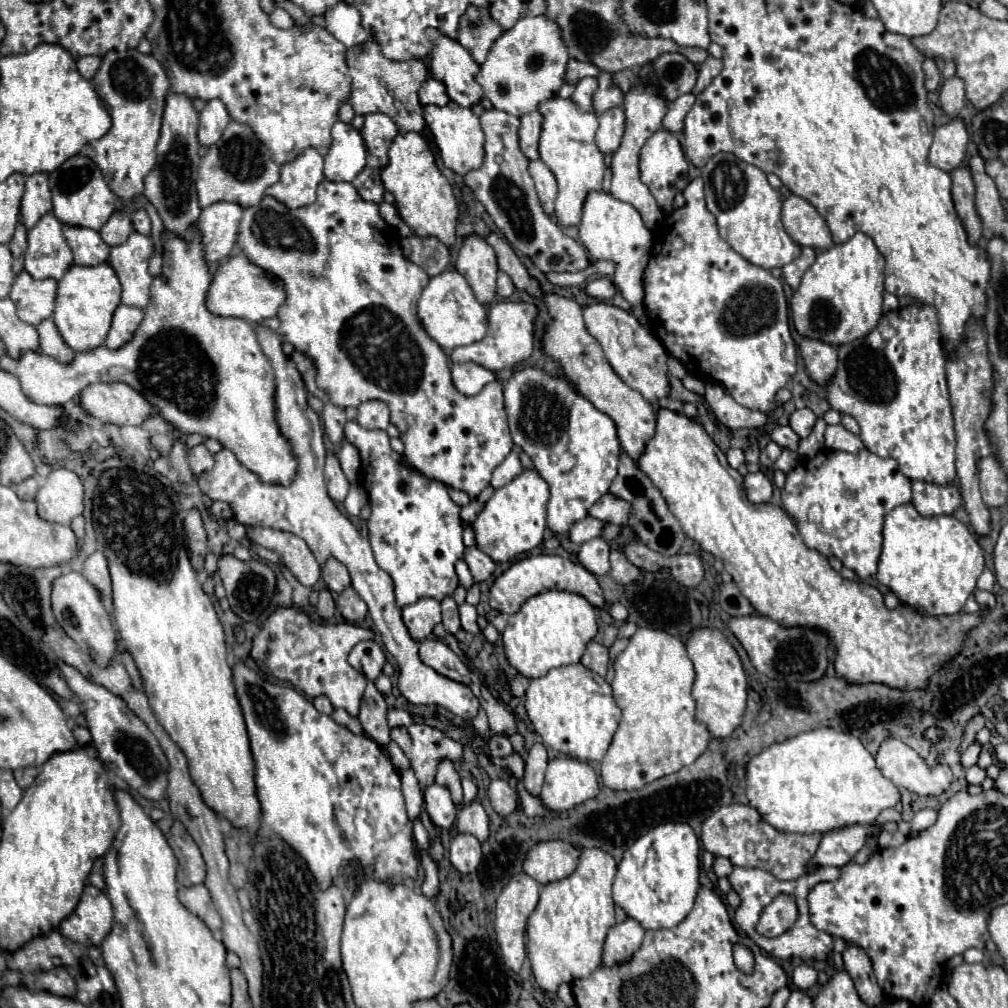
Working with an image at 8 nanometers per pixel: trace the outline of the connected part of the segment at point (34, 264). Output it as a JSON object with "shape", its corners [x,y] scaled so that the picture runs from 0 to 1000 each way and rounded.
{"shape":[[[46,211],[28,229],[28,247],[24,251],[24,267],[34,277],[60,277],[71,263],[71,249],[62,233],[62,221],[54,211]]]}

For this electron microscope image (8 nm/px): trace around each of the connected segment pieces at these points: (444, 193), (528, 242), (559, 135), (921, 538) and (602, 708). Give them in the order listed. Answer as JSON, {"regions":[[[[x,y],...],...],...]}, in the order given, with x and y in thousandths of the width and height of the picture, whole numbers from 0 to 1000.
{"regions":[[[[395,132],[385,148],[385,164],[379,166],[379,182],[383,189],[391,193],[393,207],[403,223],[411,227],[415,235],[435,235],[448,245],[450,227],[454,219],[454,203],[444,178],[433,164],[427,142],[417,132]]],[[[486,108],[476,114],[480,138],[480,162],[474,170],[466,170],[460,174],[460,182],[468,188],[472,197],[482,205],[484,213],[492,221],[492,225],[500,231],[510,249],[524,253],[528,261],[538,269],[577,269],[585,263],[581,247],[560,233],[558,227],[540,211],[530,180],[524,172],[524,158],[518,154],[514,146],[514,124],[516,118],[504,114],[496,108]]],[[[548,96],[540,100],[538,104],[534,104],[532,110],[538,114],[534,152],[554,180],[554,195],[552,195],[554,219],[560,225],[573,223],[577,215],[577,201],[585,189],[597,188],[597,176],[601,168],[599,154],[593,150],[589,142],[593,118],[589,112],[577,112],[567,98],[558,98],[558,96]]],[[[905,499],[893,501],[879,511],[876,521],[876,540],[873,559],[871,559],[871,576],[899,600],[909,602],[915,610],[942,610],[950,608],[958,594],[968,584],[968,574],[976,564],[976,549],[966,533],[966,529],[952,519],[946,511],[929,511],[917,513],[913,511]]],[[[577,658],[546,664],[542,670],[526,674],[522,705],[542,741],[554,743],[573,755],[597,755],[617,711],[605,680]]]]}

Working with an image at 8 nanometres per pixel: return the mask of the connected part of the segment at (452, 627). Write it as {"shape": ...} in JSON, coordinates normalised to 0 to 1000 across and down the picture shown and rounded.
{"shape":[[[440,592],[437,596],[438,600],[438,620],[444,628],[452,628],[456,624],[456,612],[454,612],[454,600],[448,592]]]}

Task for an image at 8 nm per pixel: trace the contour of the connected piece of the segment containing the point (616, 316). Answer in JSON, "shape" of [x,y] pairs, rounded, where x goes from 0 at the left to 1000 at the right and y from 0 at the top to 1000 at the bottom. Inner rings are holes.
{"shape":[[[587,301],[579,305],[579,320],[585,332],[597,342],[599,352],[605,358],[607,366],[623,384],[637,390],[637,394],[643,400],[649,400],[665,392],[665,374],[663,374],[665,352],[661,350],[657,338],[653,338],[643,326],[639,326],[627,311],[607,305],[603,301]]]}

